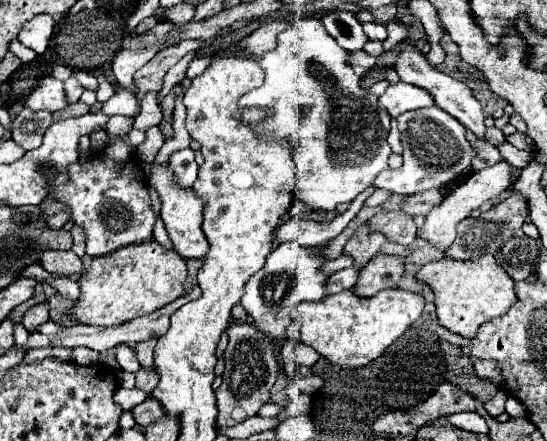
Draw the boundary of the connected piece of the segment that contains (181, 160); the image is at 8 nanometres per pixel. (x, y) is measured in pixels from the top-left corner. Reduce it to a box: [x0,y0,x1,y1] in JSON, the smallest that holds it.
[171,147,199,185]

